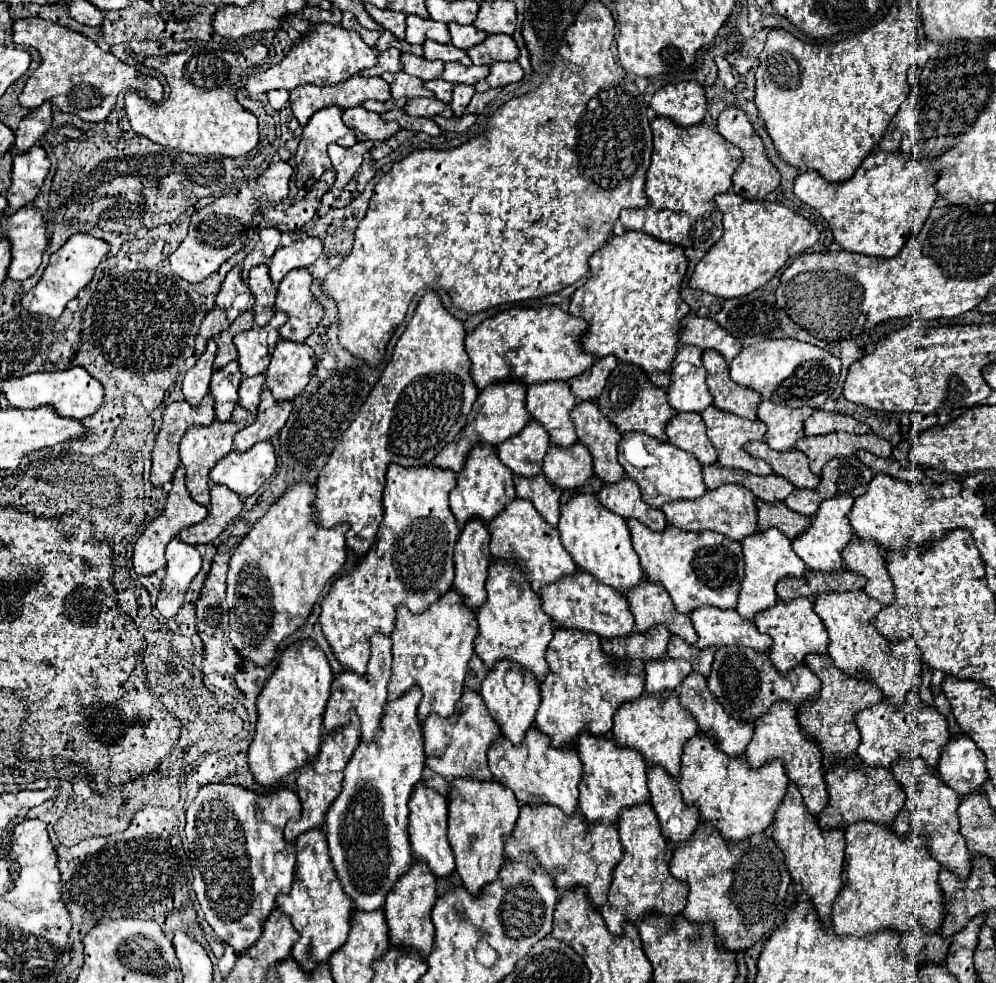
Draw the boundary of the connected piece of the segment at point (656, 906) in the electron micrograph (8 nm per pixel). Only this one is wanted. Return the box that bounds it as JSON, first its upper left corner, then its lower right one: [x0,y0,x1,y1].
[601,805,687,933]

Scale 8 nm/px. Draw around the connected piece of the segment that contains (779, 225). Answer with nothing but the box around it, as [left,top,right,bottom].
[689,191,819,299]

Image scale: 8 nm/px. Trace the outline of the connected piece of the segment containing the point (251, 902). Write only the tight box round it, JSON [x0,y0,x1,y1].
[185,783,301,953]

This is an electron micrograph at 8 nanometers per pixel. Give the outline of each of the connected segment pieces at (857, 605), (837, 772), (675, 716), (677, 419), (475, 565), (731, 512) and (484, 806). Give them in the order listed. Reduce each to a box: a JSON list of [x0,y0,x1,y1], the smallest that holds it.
[[813,591,923,707],[817,757,905,829],[611,693,699,777],[665,413,717,465],[453,521,491,609],[661,485,757,541],[447,781,519,893]]

